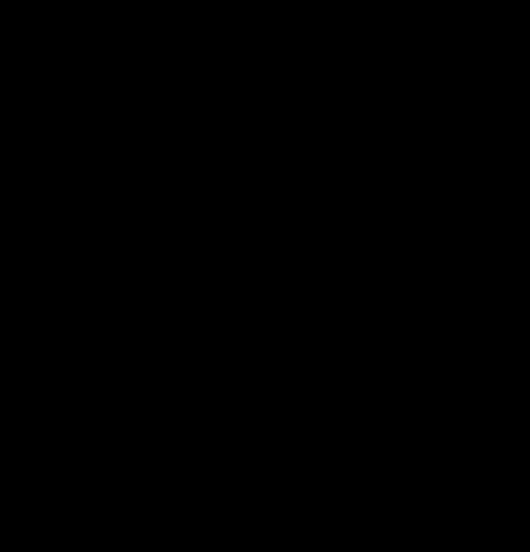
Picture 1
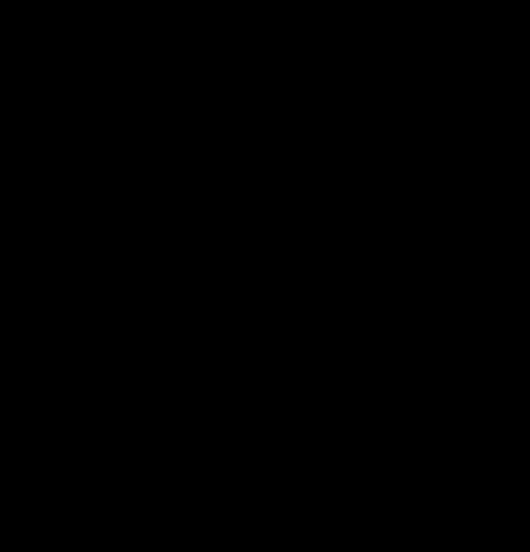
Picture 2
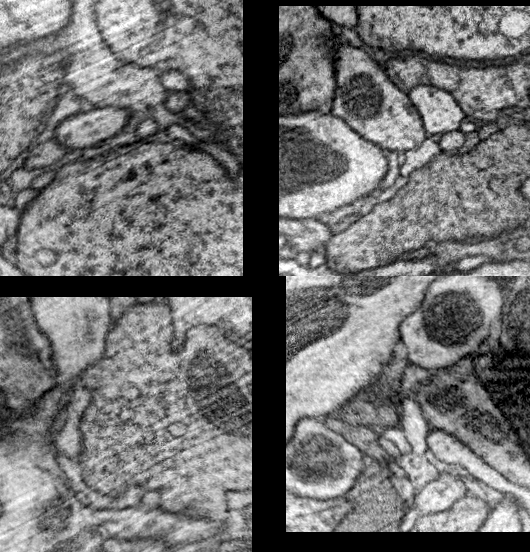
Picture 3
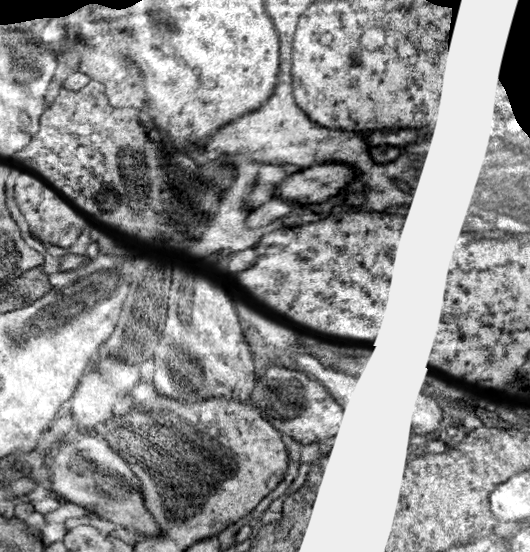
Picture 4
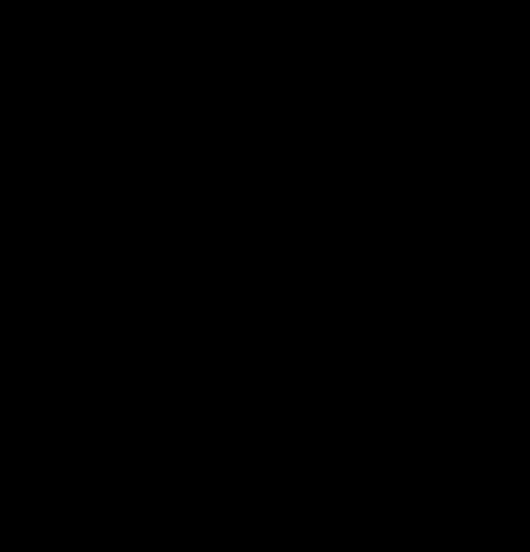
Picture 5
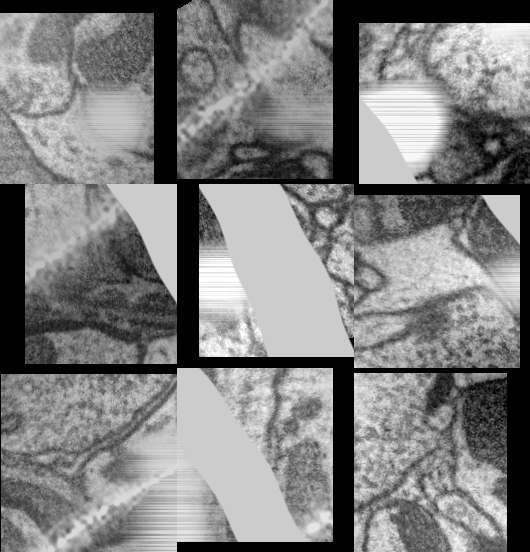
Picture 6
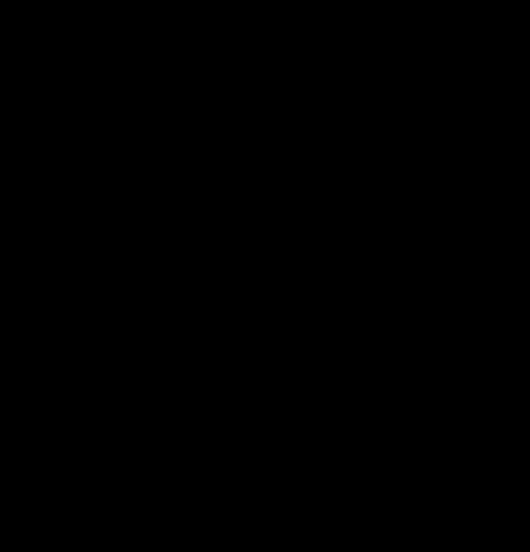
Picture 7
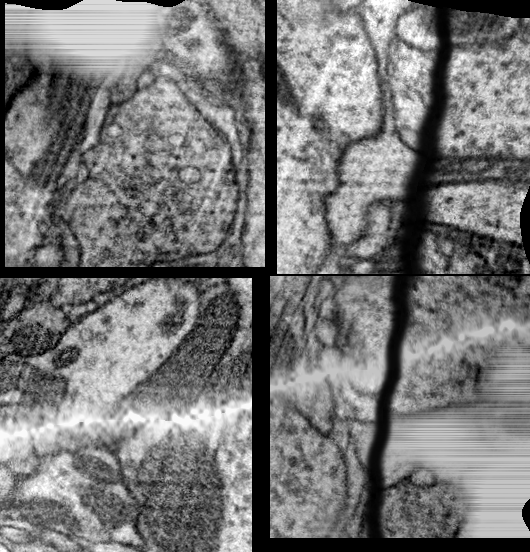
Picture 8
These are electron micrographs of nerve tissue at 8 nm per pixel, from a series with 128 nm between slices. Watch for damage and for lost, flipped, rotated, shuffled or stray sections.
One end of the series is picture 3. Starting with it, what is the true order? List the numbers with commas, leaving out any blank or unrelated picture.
3, 4, 8, 6

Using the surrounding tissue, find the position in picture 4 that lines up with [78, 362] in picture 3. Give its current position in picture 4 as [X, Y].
[11, 134]

